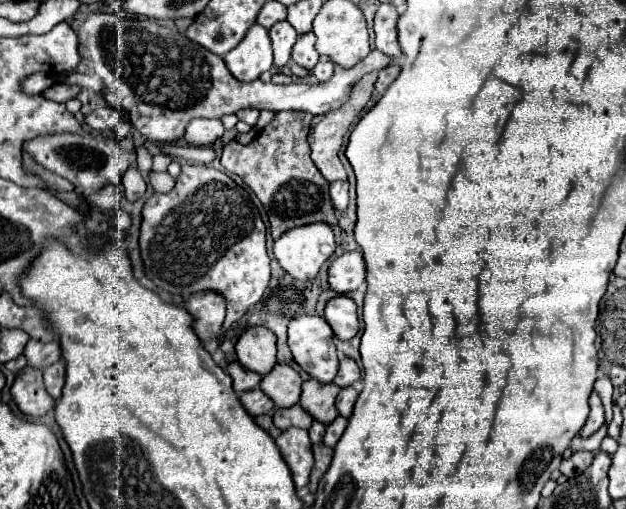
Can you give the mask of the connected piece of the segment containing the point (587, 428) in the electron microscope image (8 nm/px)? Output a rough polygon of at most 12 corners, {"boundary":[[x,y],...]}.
{"boundary":[[591,393],[591,413],[579,431],[581,437],[589,437],[603,423],[603,405],[597,393]]}

